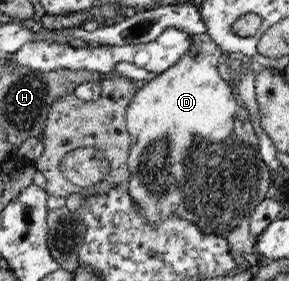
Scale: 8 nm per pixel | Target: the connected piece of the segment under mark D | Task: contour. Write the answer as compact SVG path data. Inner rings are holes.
M207 32L192 36L191 45L178 62L170 65L154 78L151 77L148 81L138 84L137 91L127 106L126 128L131 137L131 148L128 157L128 170L131 171L131 177L128 179L128 192L136 205L138 205L142 217L151 225L165 221L172 215L178 215L181 219L195 223L207 235L217 235L228 239L228 243L231 244L231 248L235 253L256 253L257 257L261 259L261 255L258 255L258 252L255 251L256 238L252 236L251 232L251 215L252 211L264 201L267 189L270 189L269 181L272 181L272 179L269 179L270 169L259 153L259 143L257 143L259 139L257 139L257 135L253 131L254 125L249 120L249 112L247 112L243 104L237 105L235 95L231 93L229 85L225 85L225 81L217 73L217 63L221 59L220 47L217 47L216 42Z

